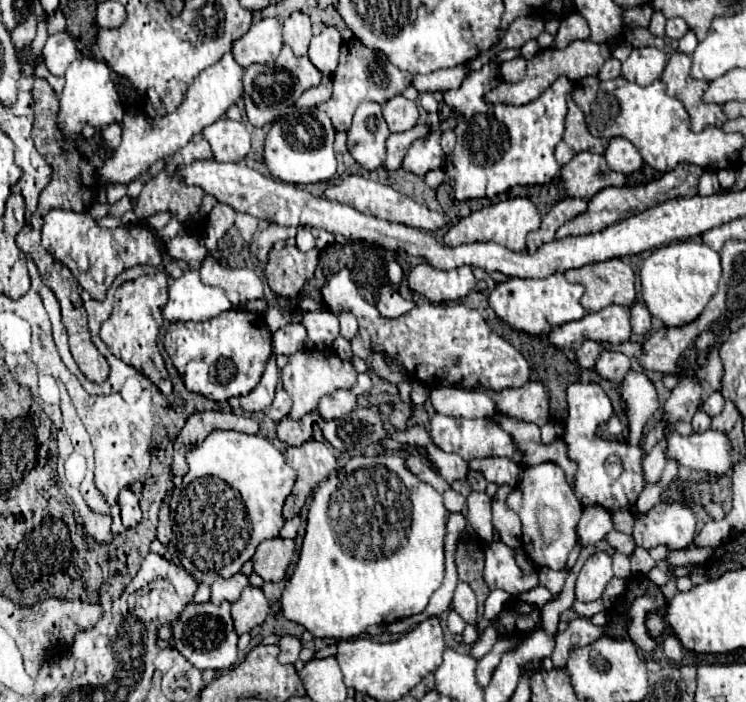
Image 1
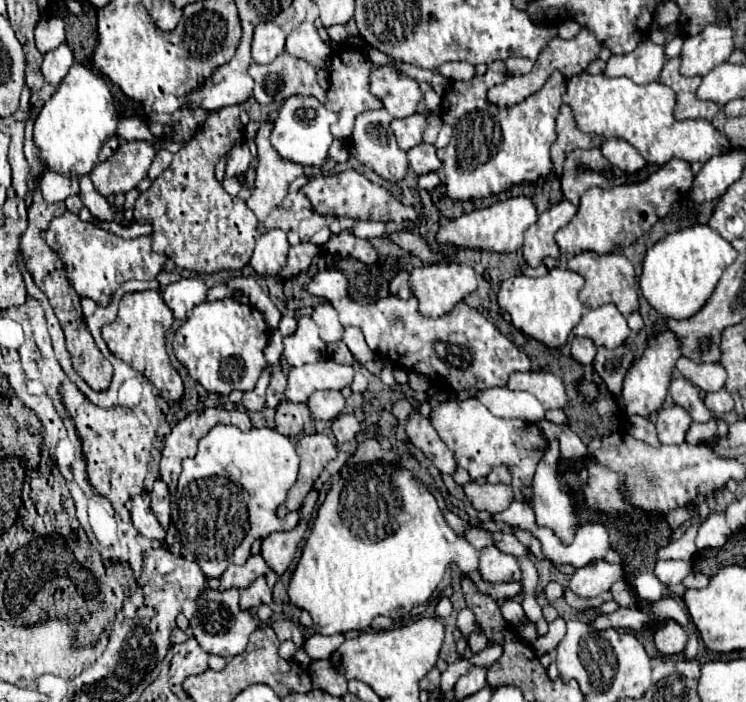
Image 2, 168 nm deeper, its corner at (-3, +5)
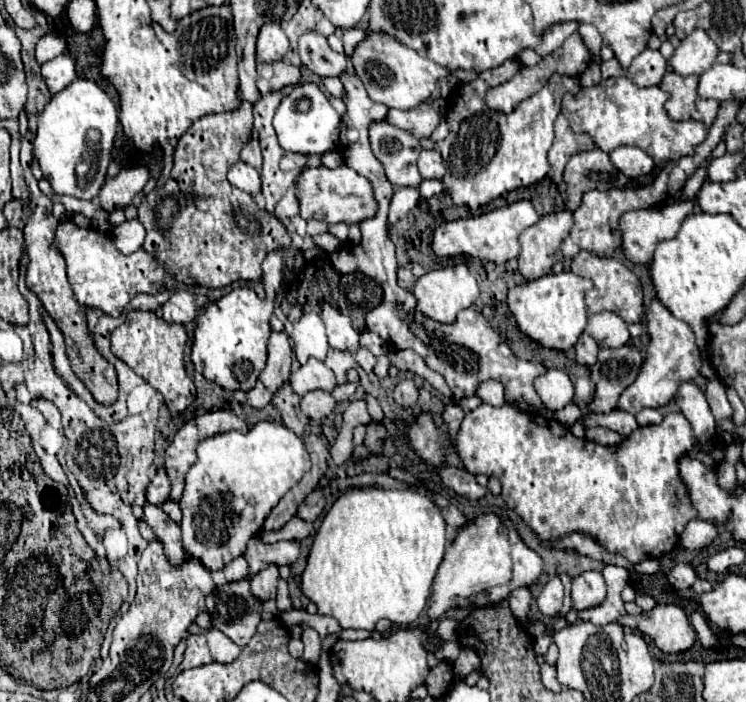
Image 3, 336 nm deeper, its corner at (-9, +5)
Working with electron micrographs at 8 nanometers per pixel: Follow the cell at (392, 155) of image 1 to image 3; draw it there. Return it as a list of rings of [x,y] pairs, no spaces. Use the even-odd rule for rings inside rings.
[[[422,103],[410,111],[390,109],[386,121],[398,129],[412,133],[416,139],[424,139],[424,137],[430,137],[434,133],[434,129],[442,121],[442,115],[436,113],[428,103]]]

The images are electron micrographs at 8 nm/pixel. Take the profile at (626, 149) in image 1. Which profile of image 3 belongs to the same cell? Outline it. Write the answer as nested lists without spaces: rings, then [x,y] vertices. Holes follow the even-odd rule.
[[[618,147],[610,153],[610,159],[622,173],[626,173],[626,177],[646,175],[654,167],[652,157],[638,147]]]

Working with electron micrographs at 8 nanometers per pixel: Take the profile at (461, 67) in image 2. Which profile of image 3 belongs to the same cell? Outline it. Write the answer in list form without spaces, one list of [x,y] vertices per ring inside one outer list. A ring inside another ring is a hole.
[[[370,33],[354,51],[352,55],[354,71],[362,79],[368,95],[372,101],[384,103],[392,109],[414,109],[420,103],[424,103],[430,93],[436,89],[438,81],[448,77],[452,71],[448,67],[442,67],[422,55],[418,55],[414,49],[408,49],[394,41],[392,37],[386,37],[384,33]]]

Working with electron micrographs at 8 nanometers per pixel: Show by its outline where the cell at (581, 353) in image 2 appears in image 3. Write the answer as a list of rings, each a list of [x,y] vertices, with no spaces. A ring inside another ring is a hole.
[[[582,333],[578,343],[576,343],[576,361],[586,365],[586,367],[592,367],[596,363],[596,355],[598,355],[598,343],[588,335],[588,333]]]

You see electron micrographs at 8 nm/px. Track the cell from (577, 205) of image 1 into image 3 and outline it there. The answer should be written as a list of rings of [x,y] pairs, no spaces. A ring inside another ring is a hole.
[[[564,209],[542,215],[538,225],[532,225],[522,231],[518,269],[526,279],[538,279],[552,271],[552,265],[556,263],[556,249],[570,233],[572,225],[574,213]]]

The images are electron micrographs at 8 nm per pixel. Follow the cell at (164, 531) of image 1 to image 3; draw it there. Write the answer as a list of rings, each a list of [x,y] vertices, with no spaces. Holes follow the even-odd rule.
[[[158,469],[156,477],[152,479],[152,483],[148,485],[148,493],[146,493],[146,501],[152,505],[162,505],[170,495],[170,479],[166,477],[164,469]]]

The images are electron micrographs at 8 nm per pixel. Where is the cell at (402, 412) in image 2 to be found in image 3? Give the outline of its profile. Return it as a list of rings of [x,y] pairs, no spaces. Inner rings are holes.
[[[402,379],[394,389],[394,401],[402,409],[410,409],[418,401],[418,387],[410,379]]]

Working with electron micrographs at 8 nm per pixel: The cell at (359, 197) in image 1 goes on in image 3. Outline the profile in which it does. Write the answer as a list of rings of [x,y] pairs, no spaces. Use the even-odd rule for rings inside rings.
[[[340,165],[336,169],[326,167],[304,169],[298,177],[298,199],[300,199],[300,215],[304,219],[318,219],[328,225],[360,223],[364,219],[374,217],[378,211],[378,201],[374,197],[370,181],[346,165]]]

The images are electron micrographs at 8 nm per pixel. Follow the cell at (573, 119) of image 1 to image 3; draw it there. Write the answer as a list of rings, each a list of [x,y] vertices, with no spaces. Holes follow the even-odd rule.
[[[560,113],[558,119],[556,119],[556,139],[554,139],[554,145],[548,153],[548,161],[552,165],[552,181],[558,185],[562,181],[562,171],[564,171],[564,165],[568,163],[568,159],[574,155],[574,153],[582,153],[582,151],[590,151],[594,149],[594,139],[586,133],[574,133],[570,129],[570,123],[568,119]]]

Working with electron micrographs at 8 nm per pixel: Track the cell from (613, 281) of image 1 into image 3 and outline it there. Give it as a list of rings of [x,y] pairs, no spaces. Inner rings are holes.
[[[582,251],[572,259],[572,271],[580,277],[592,279],[594,287],[586,293],[586,307],[590,313],[600,311],[614,311],[618,313],[626,323],[636,323],[642,319],[644,303],[642,303],[642,287],[634,271],[630,271],[624,263],[608,257],[598,257],[594,253]]]

